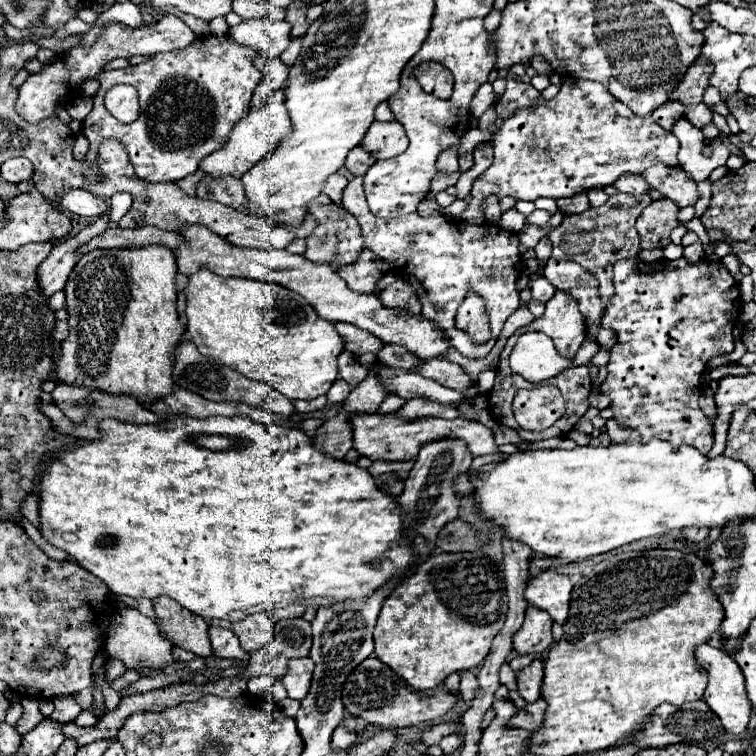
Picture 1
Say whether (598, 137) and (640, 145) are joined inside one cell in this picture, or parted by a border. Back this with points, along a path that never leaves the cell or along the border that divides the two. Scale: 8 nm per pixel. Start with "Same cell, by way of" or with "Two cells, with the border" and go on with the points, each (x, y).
Same cell, by way of (619, 142)

